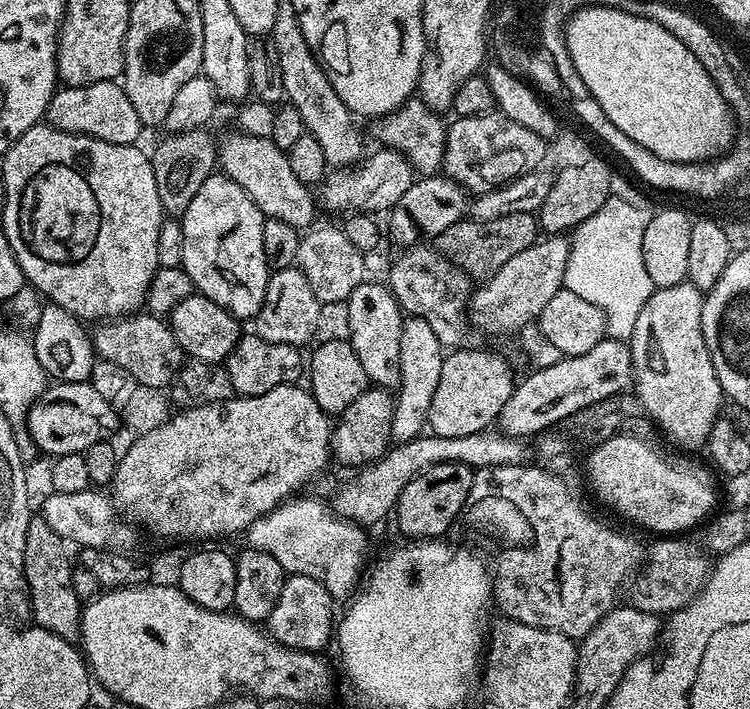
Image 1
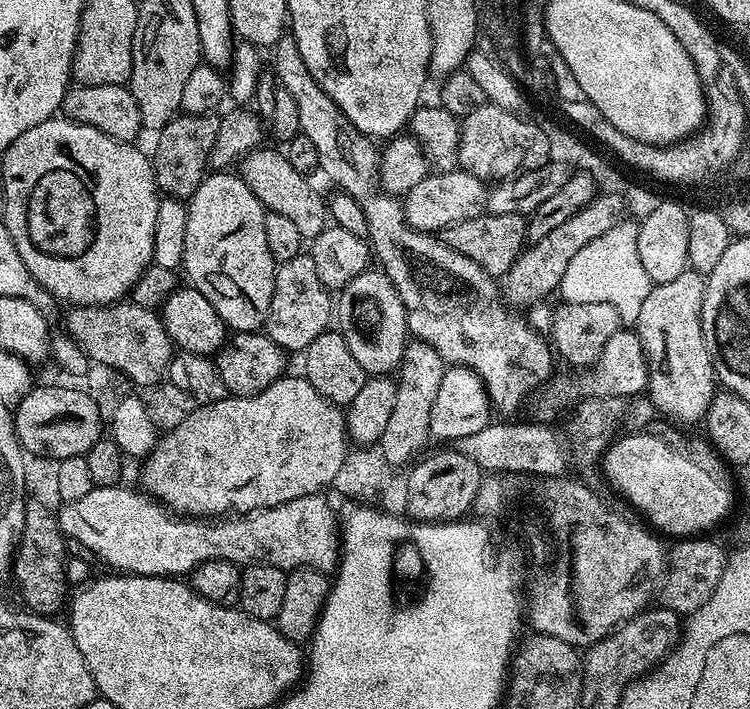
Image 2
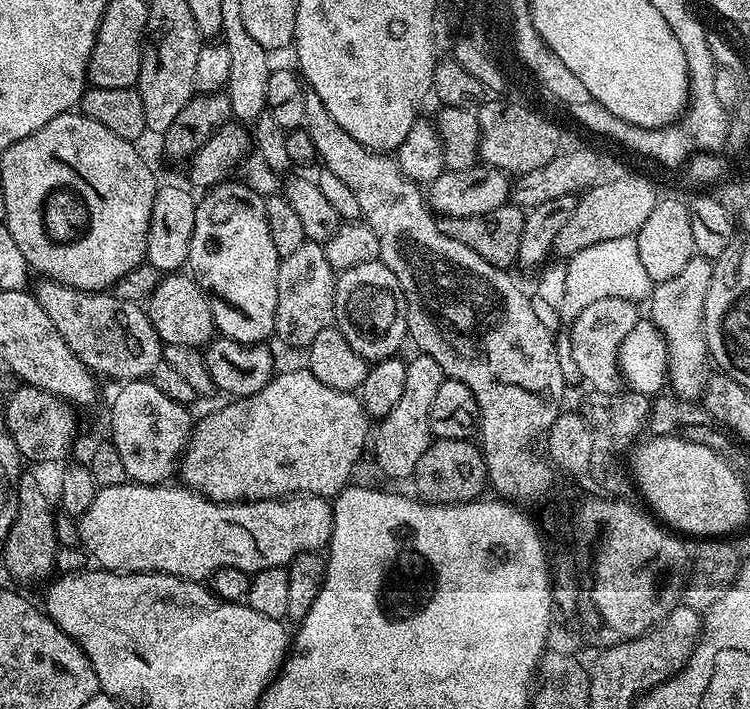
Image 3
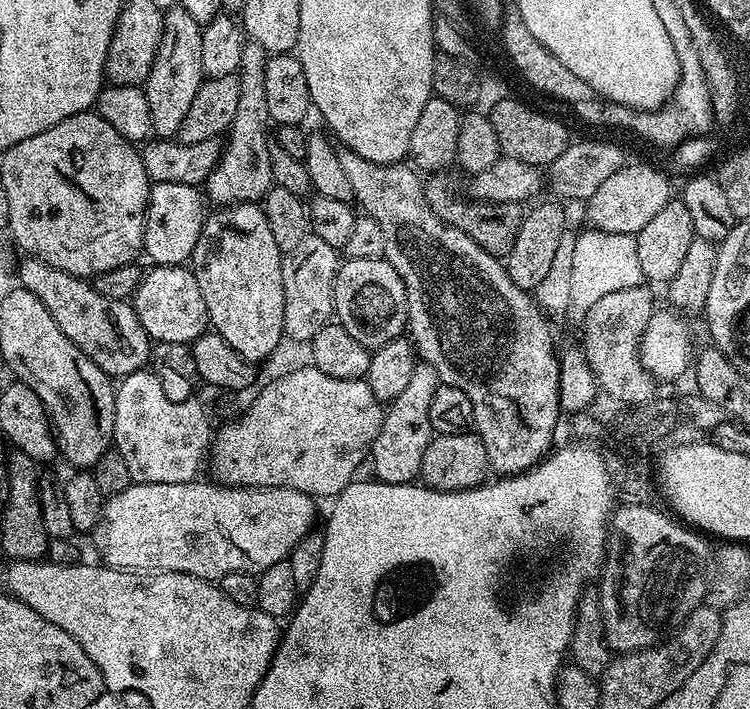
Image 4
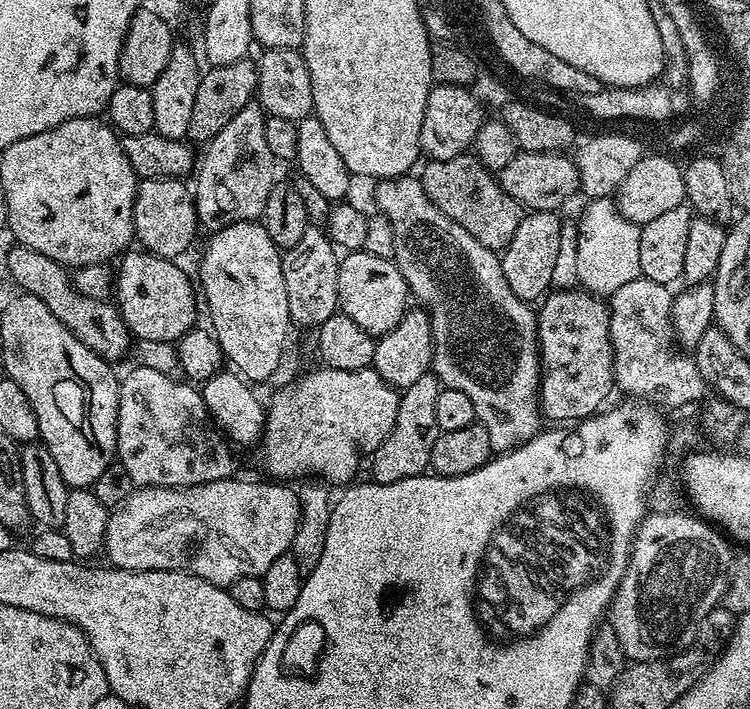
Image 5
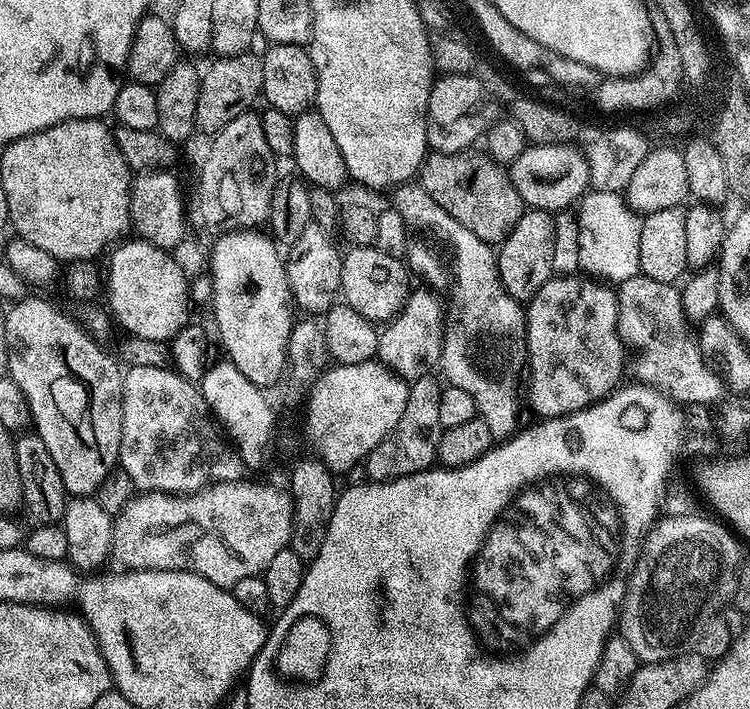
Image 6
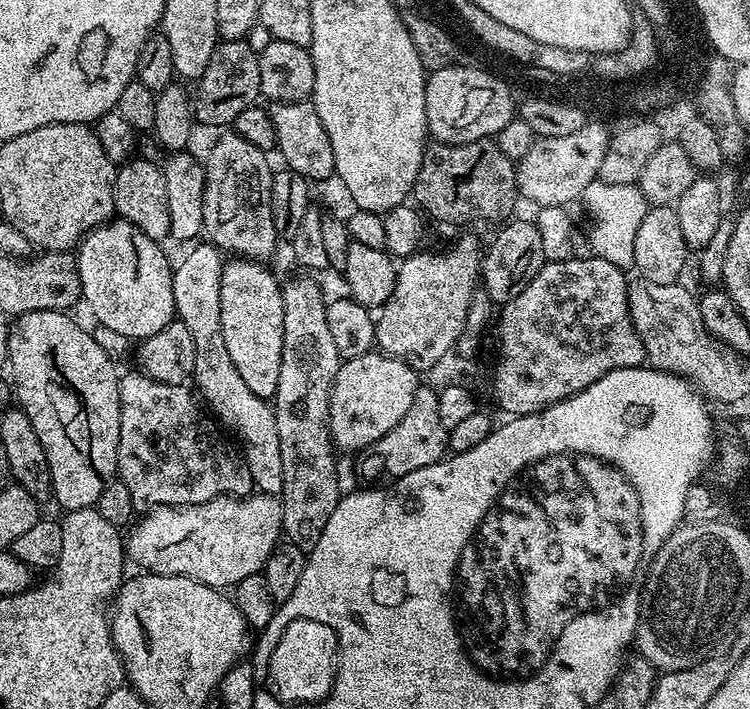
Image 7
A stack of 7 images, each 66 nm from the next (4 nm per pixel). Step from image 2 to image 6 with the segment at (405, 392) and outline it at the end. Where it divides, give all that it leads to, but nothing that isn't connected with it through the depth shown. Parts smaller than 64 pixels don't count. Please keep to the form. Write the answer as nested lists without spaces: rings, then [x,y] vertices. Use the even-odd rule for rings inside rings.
[[[429,374],[411,381],[408,386],[406,410],[402,410],[402,418],[398,426],[389,432],[378,446],[363,461],[362,468],[368,471],[367,479],[372,482],[400,480],[415,472],[427,472],[437,463],[439,440],[442,433],[438,422],[438,398],[442,387],[441,381],[435,380],[435,375]]]

